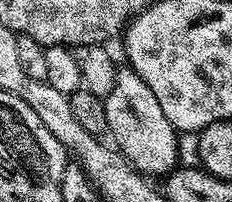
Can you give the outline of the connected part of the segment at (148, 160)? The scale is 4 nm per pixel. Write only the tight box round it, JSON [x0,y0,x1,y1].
[104,72,180,176]

